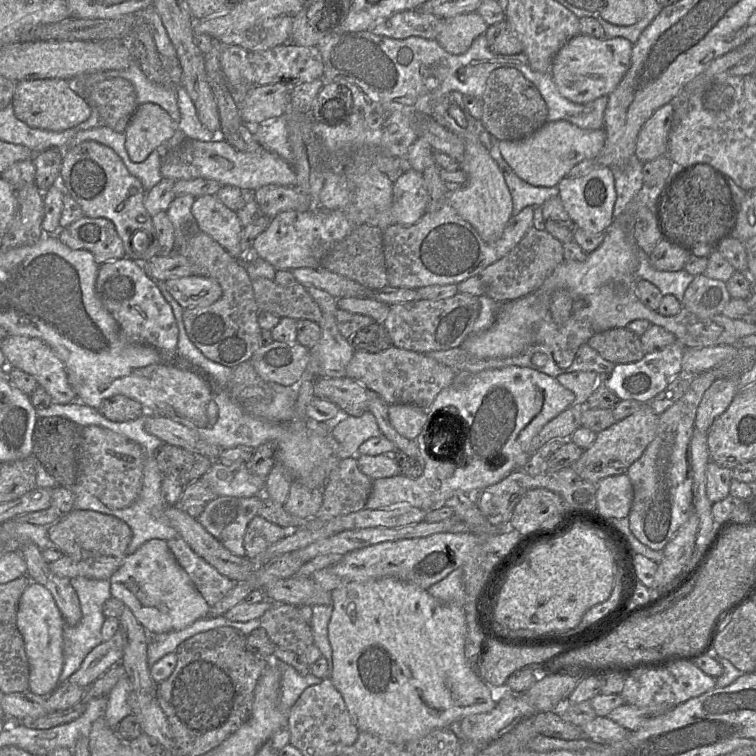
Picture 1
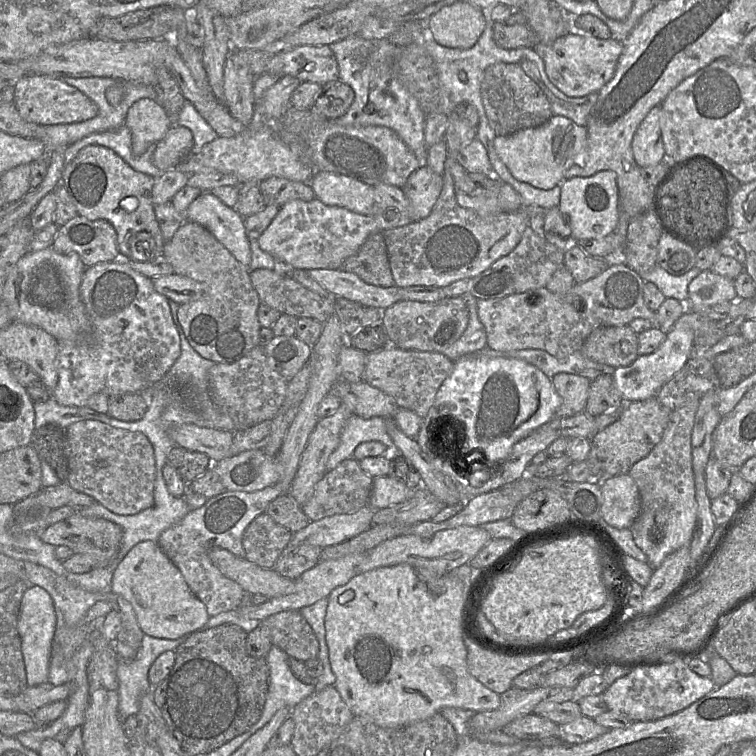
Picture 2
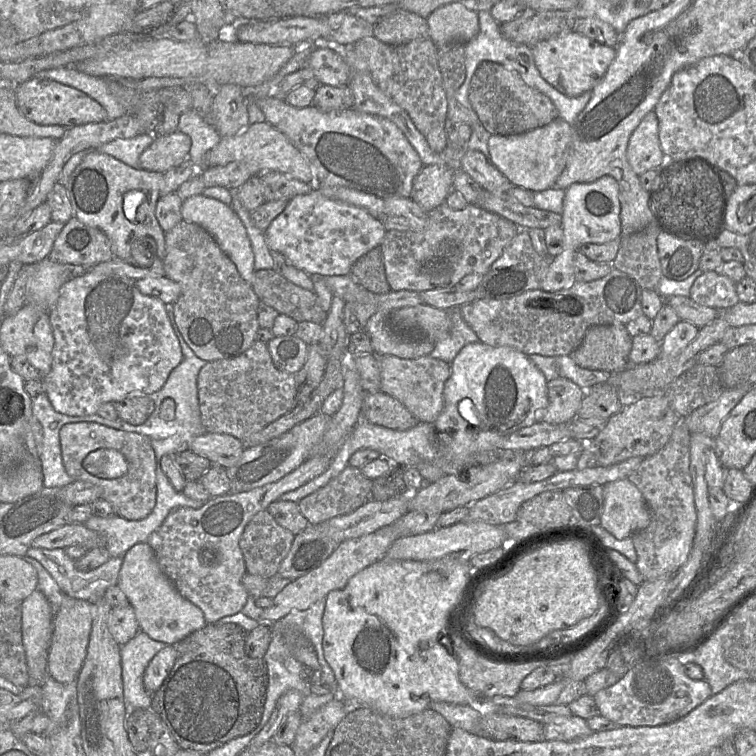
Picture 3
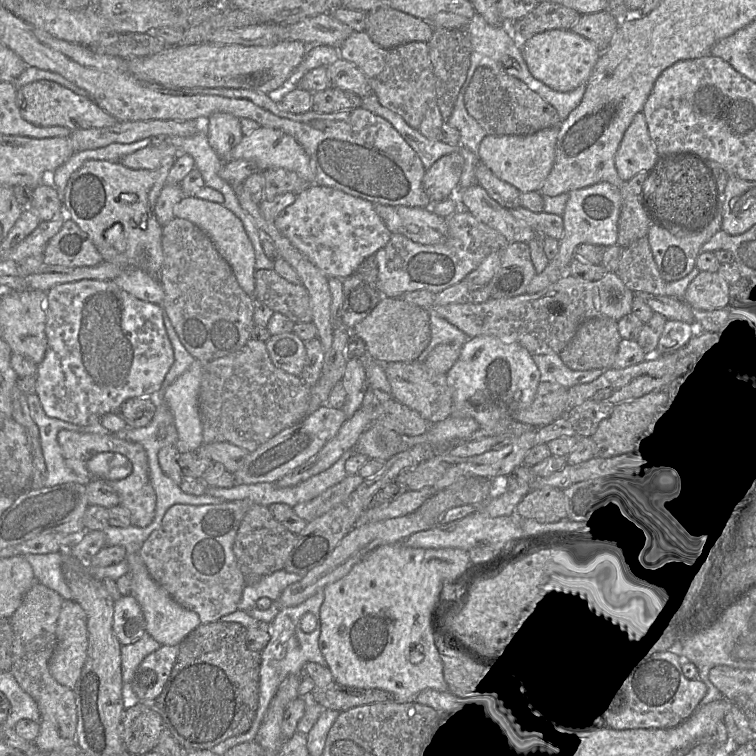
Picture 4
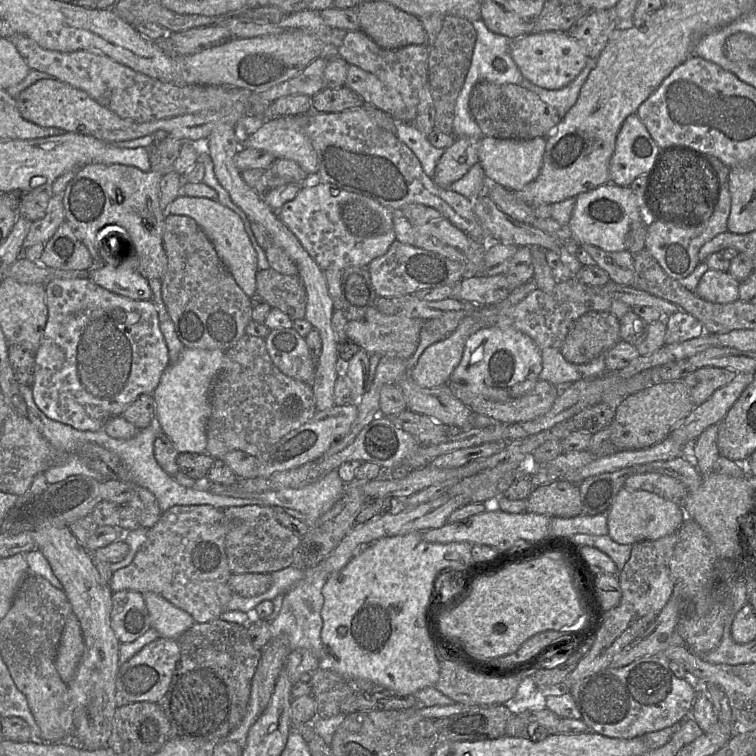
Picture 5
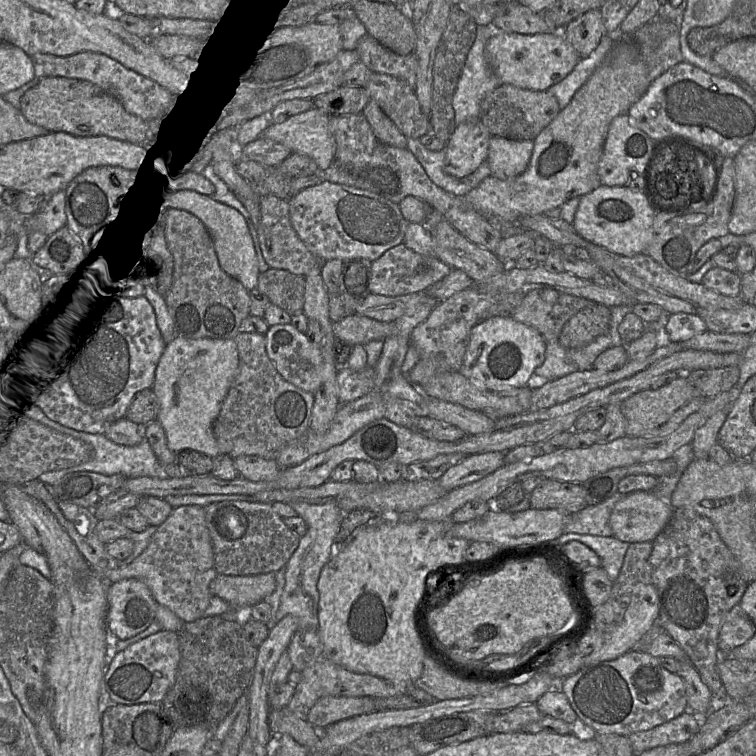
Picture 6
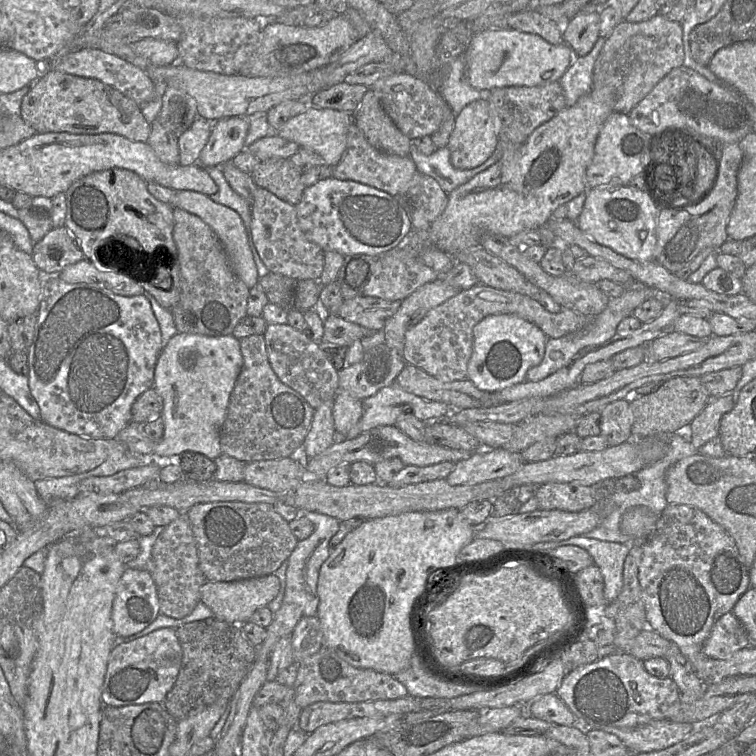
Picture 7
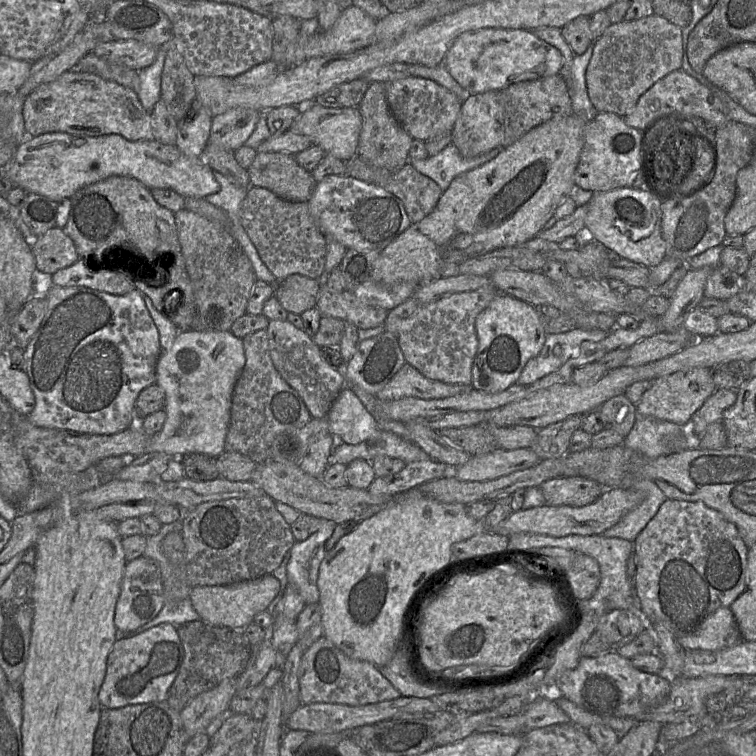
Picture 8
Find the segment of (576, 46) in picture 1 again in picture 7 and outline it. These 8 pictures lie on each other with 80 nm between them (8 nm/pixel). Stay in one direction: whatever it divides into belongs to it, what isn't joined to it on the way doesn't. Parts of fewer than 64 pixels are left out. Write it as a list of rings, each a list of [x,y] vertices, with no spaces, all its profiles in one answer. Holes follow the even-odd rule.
[[[509,27],[488,28],[475,32],[471,39],[465,53],[465,77],[472,87],[483,91],[509,86],[542,86],[559,81],[575,57],[565,42],[553,45],[536,34]]]

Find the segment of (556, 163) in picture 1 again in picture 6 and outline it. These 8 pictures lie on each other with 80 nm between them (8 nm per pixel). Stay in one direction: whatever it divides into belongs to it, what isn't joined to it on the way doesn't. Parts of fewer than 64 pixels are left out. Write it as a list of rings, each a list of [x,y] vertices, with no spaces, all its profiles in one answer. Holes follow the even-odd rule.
[[[492,136],[486,160],[490,166],[491,175],[507,180],[522,174],[528,167],[533,147],[532,140],[512,140]]]

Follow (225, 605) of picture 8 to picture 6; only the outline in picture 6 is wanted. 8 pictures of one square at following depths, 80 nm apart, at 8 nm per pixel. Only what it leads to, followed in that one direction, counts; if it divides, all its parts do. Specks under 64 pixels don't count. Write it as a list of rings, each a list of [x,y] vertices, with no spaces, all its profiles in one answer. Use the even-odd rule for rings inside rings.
[[[275,573],[231,576],[218,574],[210,583],[212,596],[226,601],[234,611],[248,609],[270,596],[276,588]]]

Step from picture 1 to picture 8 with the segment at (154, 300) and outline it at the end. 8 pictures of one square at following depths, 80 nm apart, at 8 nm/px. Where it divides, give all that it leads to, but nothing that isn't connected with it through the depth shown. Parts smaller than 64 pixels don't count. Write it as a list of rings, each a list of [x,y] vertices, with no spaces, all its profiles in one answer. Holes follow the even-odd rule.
[[[52,285],[45,299],[45,316],[23,348],[24,371],[35,398],[28,420],[38,427],[94,435],[116,434],[136,426],[136,400],[143,389],[155,383],[156,365],[162,353],[159,332],[142,292],[136,289],[125,295],[113,295],[81,286]]]

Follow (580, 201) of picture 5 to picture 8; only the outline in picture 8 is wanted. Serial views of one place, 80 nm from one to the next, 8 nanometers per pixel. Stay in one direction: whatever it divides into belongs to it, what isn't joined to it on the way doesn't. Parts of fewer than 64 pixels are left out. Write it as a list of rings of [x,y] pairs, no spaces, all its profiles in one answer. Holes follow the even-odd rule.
[[[630,187],[593,193],[585,218],[587,235],[622,259],[645,266],[658,266],[666,256],[661,233],[661,203],[648,191]]]

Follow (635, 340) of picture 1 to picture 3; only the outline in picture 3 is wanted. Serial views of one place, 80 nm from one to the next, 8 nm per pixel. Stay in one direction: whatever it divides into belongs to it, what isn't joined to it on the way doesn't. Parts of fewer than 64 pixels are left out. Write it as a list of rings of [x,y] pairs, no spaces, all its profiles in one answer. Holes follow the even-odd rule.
[[[595,325],[570,356],[581,368],[619,372],[630,366],[632,339],[625,325]]]

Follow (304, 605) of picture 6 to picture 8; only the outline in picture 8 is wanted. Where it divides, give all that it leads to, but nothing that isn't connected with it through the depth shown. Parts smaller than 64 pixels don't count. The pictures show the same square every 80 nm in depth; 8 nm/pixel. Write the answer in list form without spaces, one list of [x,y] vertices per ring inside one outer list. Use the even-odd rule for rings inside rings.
[[[320,519],[319,529],[306,540],[296,541],[291,548],[287,565],[288,582],[297,589],[306,604],[319,602],[319,568],[326,555],[325,542],[336,525],[334,521]]]

